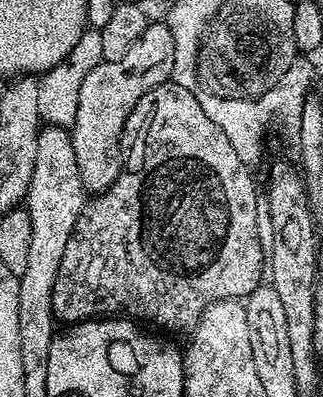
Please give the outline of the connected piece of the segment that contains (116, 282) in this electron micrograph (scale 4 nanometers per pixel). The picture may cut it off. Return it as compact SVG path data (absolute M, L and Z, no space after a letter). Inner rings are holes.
M171 81L150 89L142 97L140 107L148 111L144 124L136 131L132 139L132 148L127 148L126 158L120 168L120 176L110 186L89 198L85 202L82 213L78 217L78 225L74 225L74 233L70 233L70 241L66 241L66 253L62 253L62 265L58 265L58 277L54 277L54 293L52 294L52 314L61 324L85 323L87 319L102 319L105 317L123 317L133 321L143 321L145 324L157 323L168 331L184 331L196 326L200 315L208 308L208 304L217 303L223 299L243 300L256 287L261 285L266 275L266 261L262 257L262 245L258 241L258 213L261 204L256 204L256 183L252 180L249 164L238 157L234 145L206 117L200 104L200 95L191 87L183 87Z

